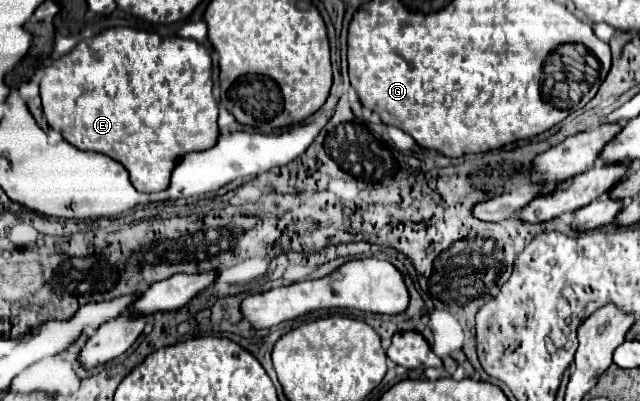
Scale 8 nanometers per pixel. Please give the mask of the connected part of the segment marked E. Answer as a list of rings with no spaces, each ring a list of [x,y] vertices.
[[[108,28],[104,32],[100,32],[94,38],[88,40],[77,41],[76,36],[59,36],[58,30],[55,30],[54,46],[52,55],[54,61],[52,66],[48,66],[44,70],[42,82],[40,82],[40,98],[42,98],[42,108],[48,120],[48,126],[56,132],[60,132],[64,136],[66,142],[70,142],[72,146],[80,148],[80,150],[94,150],[94,152],[102,152],[110,158],[114,158],[116,162],[120,162],[128,174],[130,174],[130,182],[138,192],[162,192],[170,186],[170,176],[172,170],[176,168],[178,160],[184,158],[190,152],[204,152],[210,150],[216,142],[218,142],[218,104],[212,96],[212,60],[210,60],[210,52],[206,50],[206,46],[202,46],[196,40],[188,40],[188,38],[180,38],[180,36],[170,36],[170,38],[162,38],[155,32],[137,28]]]

